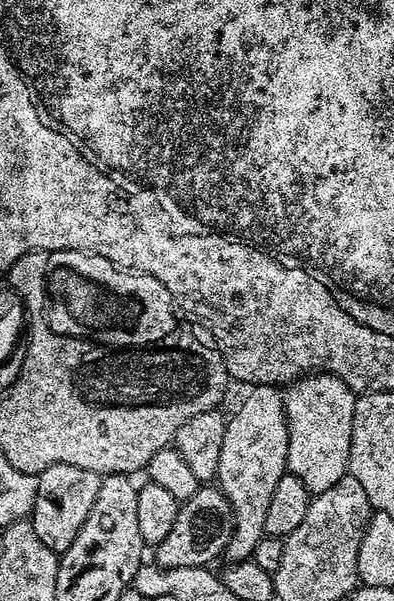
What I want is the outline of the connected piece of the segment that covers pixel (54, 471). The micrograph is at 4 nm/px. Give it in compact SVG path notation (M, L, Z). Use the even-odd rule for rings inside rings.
M57 464L48 466L48 470L38 473L37 478L38 489L32 513L36 538L40 538L48 550L61 554L72 546L72 538L80 534L84 518L88 518L88 510L92 510L92 502L96 502L96 490L100 490L102 476L80 466Z

